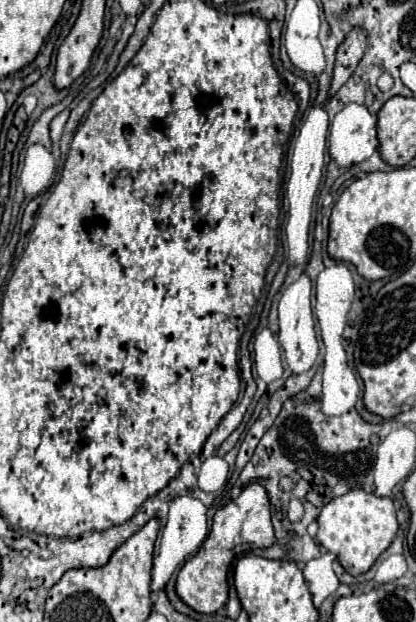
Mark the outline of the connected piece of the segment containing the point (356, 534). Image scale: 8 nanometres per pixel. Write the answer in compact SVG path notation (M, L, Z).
M361 488L349 490L347 494L327 502L317 522L319 522L317 542L325 546L329 552L333 552L341 566L345 568L345 572L349 572L351 576L367 572L375 564L375 560L391 546L399 530L393 500L367 494Z

